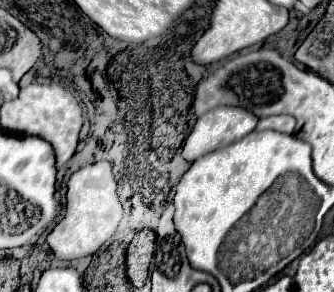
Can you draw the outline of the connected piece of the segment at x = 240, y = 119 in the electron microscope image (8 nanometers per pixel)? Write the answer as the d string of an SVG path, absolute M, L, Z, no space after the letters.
M231 105L215 107L197 119L193 131L183 143L181 155L193 163L205 153L211 153L219 147L243 139L257 127L257 123L259 117L255 117L247 109L239 109Z

